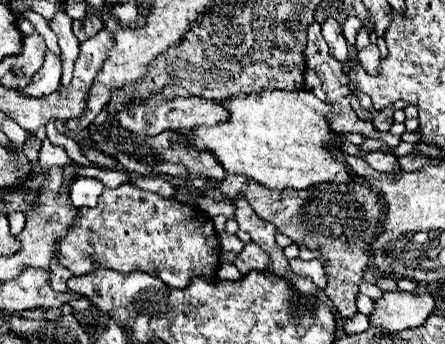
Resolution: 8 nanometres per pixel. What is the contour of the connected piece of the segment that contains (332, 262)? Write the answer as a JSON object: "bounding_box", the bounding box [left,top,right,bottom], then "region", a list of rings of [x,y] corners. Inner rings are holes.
{"bounding_box":[218,174,382,318],"region":[[[244,174],[226,176],[218,188],[222,188],[222,192],[230,198],[242,194],[254,212],[260,218],[272,222],[280,234],[288,236],[296,246],[304,246],[320,254],[328,274],[328,286],[324,290],[326,296],[334,302],[342,318],[356,316],[358,286],[364,282],[364,272],[370,266],[370,244],[374,242],[374,234],[378,234],[382,218],[382,206],[378,202],[378,194],[372,188],[360,182],[324,182],[310,186],[308,190],[278,192],[252,182],[252,178],[244,178]]]}

